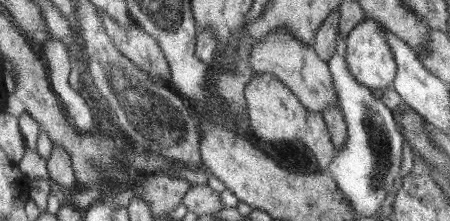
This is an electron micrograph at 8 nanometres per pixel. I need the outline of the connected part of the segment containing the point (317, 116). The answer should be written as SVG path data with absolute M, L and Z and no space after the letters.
M270 72L255 74L247 83L244 95L247 100L246 109L251 131L266 141L286 141L300 138L310 151L313 151L319 167L322 170L328 168L335 156L336 149L323 120L323 114L308 111L299 97L292 93L292 90L280 78Z

